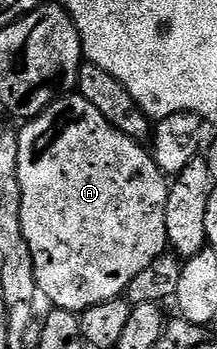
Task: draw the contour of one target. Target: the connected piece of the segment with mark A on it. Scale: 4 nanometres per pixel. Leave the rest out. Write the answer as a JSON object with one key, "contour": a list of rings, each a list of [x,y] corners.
{"contour":[[[60,95],[39,114],[30,118],[23,130],[18,130],[19,158],[19,183],[21,185],[21,231],[25,237],[25,243],[29,249],[29,255],[33,259],[33,271],[35,283],[40,294],[43,293],[52,302],[56,309],[64,309],[66,313],[81,314],[87,308],[97,304],[105,304],[115,298],[122,298],[127,292],[129,283],[145,271],[145,267],[153,264],[157,258],[164,256],[168,248],[167,232],[165,231],[165,203],[167,202],[168,178],[157,167],[157,163],[151,158],[150,152],[140,142],[131,137],[126,137],[120,129],[115,129],[89,99],[78,95]]]}

